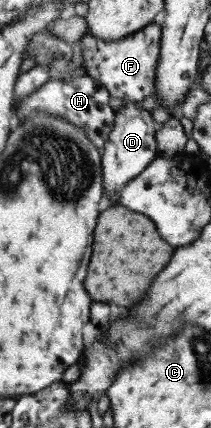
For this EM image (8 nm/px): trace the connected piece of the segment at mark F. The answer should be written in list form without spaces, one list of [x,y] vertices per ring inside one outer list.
[[[157,21],[114,43],[98,41],[88,33],[82,35],[78,41],[81,47],[81,67],[85,75],[102,85],[110,98],[141,103],[145,97],[156,95],[153,93],[153,79],[160,45],[160,27]]]

